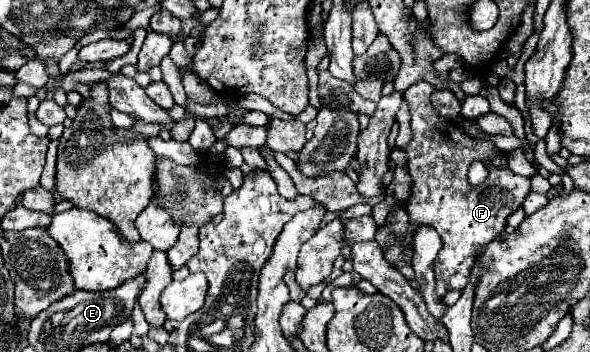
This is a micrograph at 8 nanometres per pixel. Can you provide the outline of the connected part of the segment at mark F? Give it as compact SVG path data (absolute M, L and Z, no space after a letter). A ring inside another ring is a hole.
M419 81L415 85L411 85L405 91L405 99L409 101L409 109L411 109L411 141L403 147L405 157L407 157L407 171L413 179L411 183L411 193L407 199L407 213L409 213L409 225L431 225L441 241L443 247L439 251L439 255L435 257L435 281L437 281L437 293L443 299L447 291L463 291L467 281L469 281L469 273L475 261L475 253L479 253L479 249L487 243L491 243L507 225L507 217L521 207L523 199L529 195L531 191L531 181L529 177L521 177L515 175L511 169L497 169L491 165L491 157L497 151L497 147L491 141L481 141L481 139L471 139L469 135L463 133L463 129L459 129L455 123L445 121L443 117L439 117L433 111L433 105L429 101L429 95L435 91L435 87L431 83ZM473 161L481 161L487 165L489 169L489 177L481 183L481 185L471 185L467 181L467 169Z

